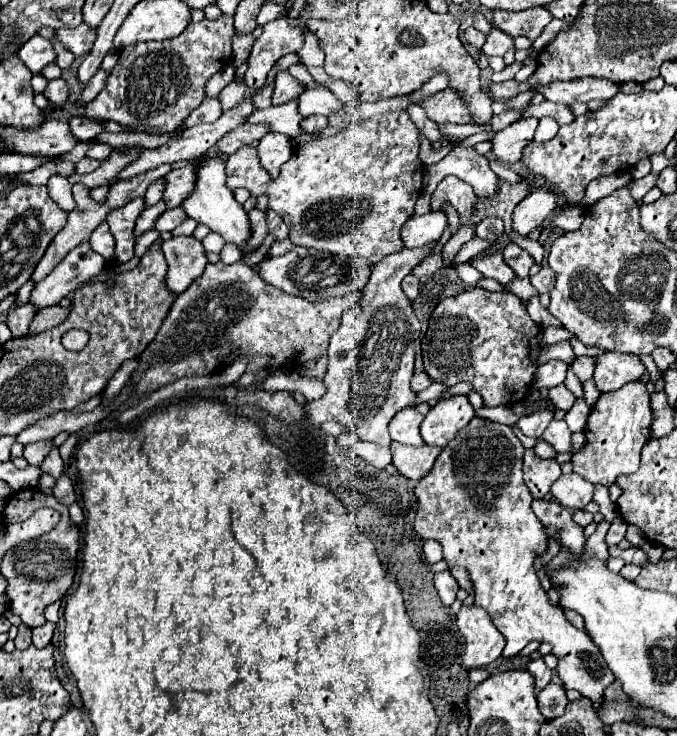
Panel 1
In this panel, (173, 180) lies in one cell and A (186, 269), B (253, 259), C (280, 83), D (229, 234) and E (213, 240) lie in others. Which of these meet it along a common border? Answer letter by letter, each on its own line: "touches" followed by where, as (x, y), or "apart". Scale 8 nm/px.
A: apart
B: apart
C: apart
D: touches (193, 182)
E: apart

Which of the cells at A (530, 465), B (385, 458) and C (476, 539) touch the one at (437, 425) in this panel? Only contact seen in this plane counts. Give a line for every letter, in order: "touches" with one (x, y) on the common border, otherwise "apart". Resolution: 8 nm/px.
A: apart
B: apart
C: touches (459, 431)

